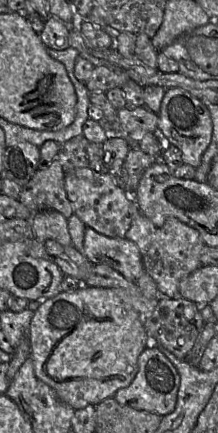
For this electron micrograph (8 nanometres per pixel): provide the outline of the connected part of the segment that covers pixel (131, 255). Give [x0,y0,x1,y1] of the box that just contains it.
[83,227,145,282]

